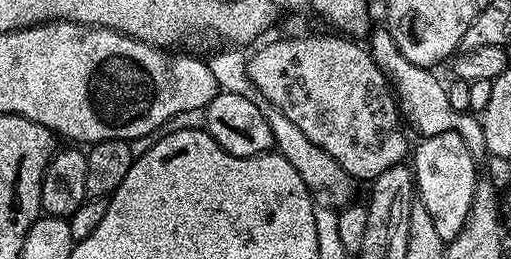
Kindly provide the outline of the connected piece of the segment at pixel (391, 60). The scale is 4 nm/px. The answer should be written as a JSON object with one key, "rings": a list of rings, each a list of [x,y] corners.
{"rings":[[[376,25],[367,38],[367,49],[377,66],[388,77],[392,91],[396,95],[396,104],[399,107],[403,122],[418,133],[421,138],[432,137],[436,134],[457,132],[461,134],[470,146],[472,156],[479,158],[487,152],[485,136],[481,124],[474,113],[460,113],[453,110],[449,103],[447,87],[440,81],[432,69],[417,66],[409,62],[396,46],[393,36],[389,34],[386,25]]]}

